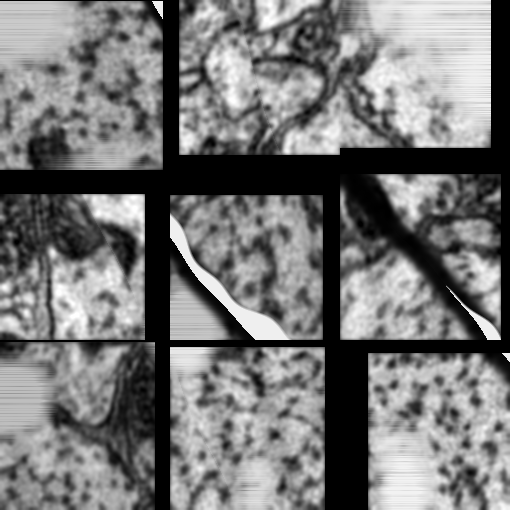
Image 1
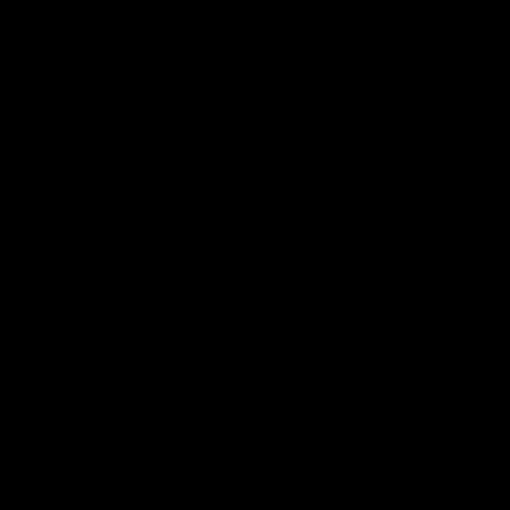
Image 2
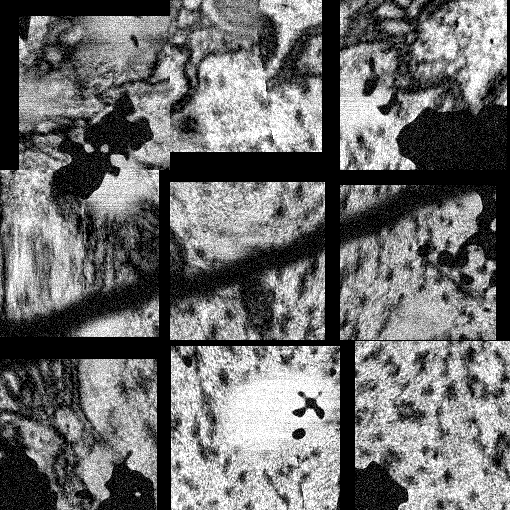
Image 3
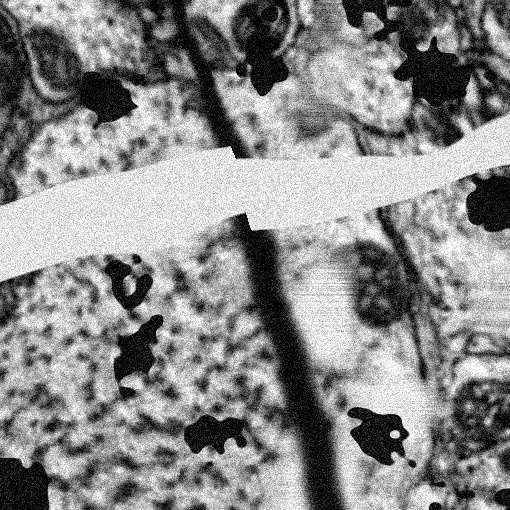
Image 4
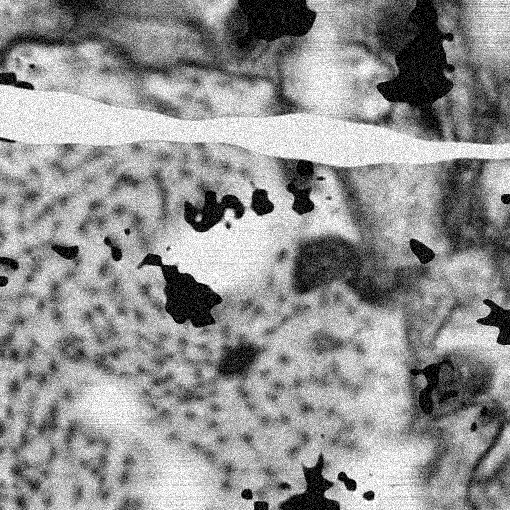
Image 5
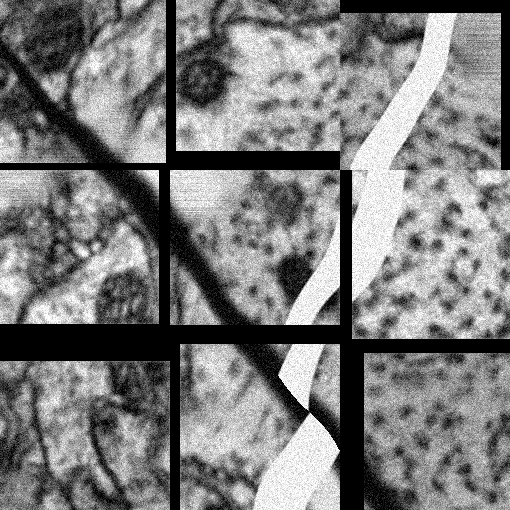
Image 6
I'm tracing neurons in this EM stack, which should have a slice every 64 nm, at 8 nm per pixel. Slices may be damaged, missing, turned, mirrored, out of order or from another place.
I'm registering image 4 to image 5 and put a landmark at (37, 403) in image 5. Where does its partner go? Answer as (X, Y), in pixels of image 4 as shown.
(65, 463)

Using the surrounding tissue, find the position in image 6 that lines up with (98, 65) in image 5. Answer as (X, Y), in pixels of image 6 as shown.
(376, 60)

